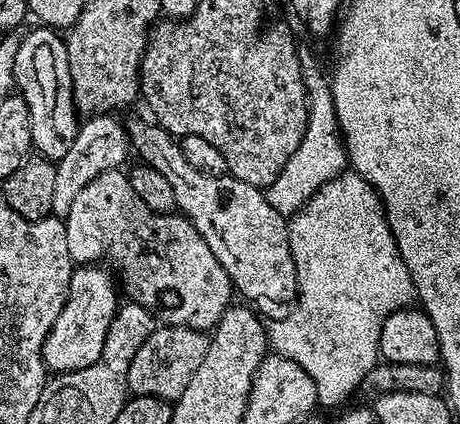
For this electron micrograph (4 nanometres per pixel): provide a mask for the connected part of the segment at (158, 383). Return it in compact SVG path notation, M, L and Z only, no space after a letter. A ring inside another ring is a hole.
M159 326L152 331L150 338L137 350L131 363L130 379L139 383L138 395L154 396L163 402L174 402L185 394L197 366L205 362L208 337L191 328L173 328ZM168 400L168 401L167 401Z

